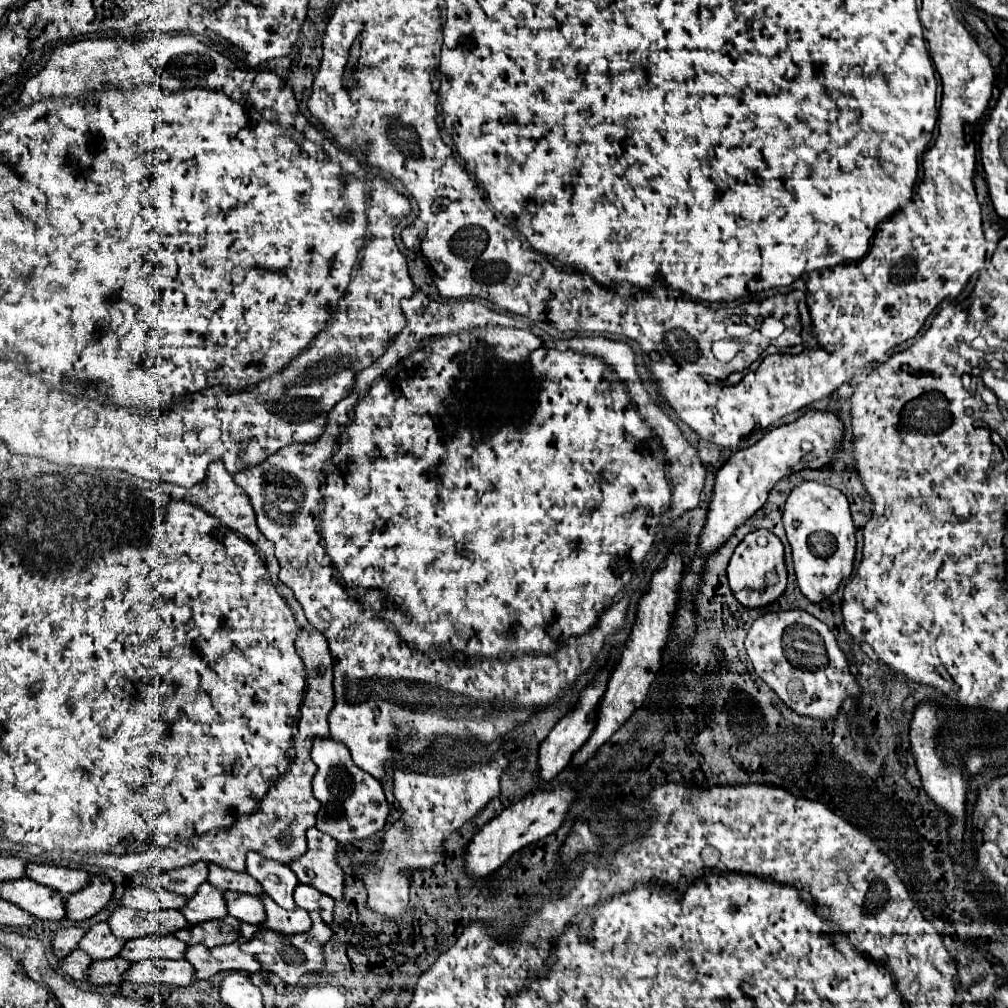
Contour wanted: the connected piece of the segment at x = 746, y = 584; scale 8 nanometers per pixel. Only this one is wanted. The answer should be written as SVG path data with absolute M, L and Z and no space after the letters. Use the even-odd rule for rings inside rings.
M759 529L749 533L735 549L729 567L727 577L733 595L743 607L757 609L773 603L787 587L787 569L785 569L785 557L783 557L783 543L767 529Z

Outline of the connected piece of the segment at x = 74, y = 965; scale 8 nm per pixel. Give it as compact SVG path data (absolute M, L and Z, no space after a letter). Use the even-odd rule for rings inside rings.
M73 949L73 953L69 953L69 957L59 961L59 967L71 979L85 979L85 971L87 971L89 963L91 963L91 957L85 951Z

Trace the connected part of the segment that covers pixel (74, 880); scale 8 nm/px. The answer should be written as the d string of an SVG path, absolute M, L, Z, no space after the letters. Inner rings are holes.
M27 863L25 865L25 875L49 889L55 889L63 895L75 893L85 883L89 883L89 873L81 869L69 869L69 867L55 867L55 865L37 865L37 863Z

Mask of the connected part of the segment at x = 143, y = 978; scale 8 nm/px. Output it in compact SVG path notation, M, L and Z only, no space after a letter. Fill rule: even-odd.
M145 959L133 963L125 971L125 981L131 983L163 983L163 985L189 985L195 979L193 967L189 961L179 959Z

